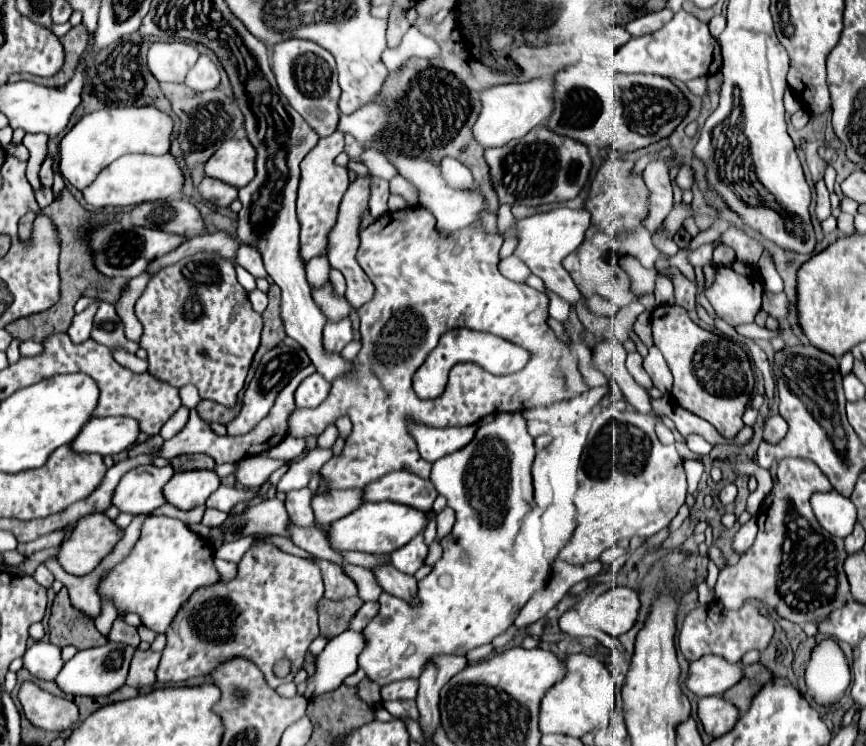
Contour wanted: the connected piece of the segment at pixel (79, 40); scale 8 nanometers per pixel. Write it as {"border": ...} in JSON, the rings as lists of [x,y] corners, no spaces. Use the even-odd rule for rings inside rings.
{"border":[[[77,26],[77,28],[71,28],[61,44],[65,48],[65,64],[61,68],[61,72],[57,72],[57,76],[51,76],[51,78],[37,78],[37,76],[29,76],[29,74],[14,74],[10,76],[9,82],[17,82],[19,80],[31,80],[35,84],[41,84],[41,86],[47,86],[47,88],[59,88],[63,84],[67,84],[75,72],[77,72],[77,64],[79,64],[79,58],[81,54],[85,52],[85,46],[89,42],[89,34],[85,30],[85,26]]]}

